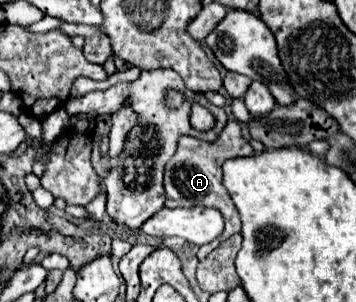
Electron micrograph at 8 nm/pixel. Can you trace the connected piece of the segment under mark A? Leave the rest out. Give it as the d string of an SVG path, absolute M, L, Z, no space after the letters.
M229 120L223 128L223 132L219 134L219 140L213 140L213 142L205 142L205 140L199 140L195 136L181 136L179 138L179 144L177 144L177 152L173 154L173 158L167 162L165 166L165 206L167 208L179 208L179 206L185 206L185 208L191 208L191 206L209 206L209 208L215 208L223 214L223 220L225 220L225 230L223 234L213 240L211 244L205 244L199 248L197 252L197 258L203 260L211 250L215 250L223 240L227 240L229 236L237 234L241 230L241 220L239 220L239 214L235 210L235 206L231 204L231 198L225 190L225 186L221 184L221 164L227 160L227 158L233 158L233 156L251 156L253 154L253 148L247 144L247 140L241 136L241 126L239 122L235 120Z

